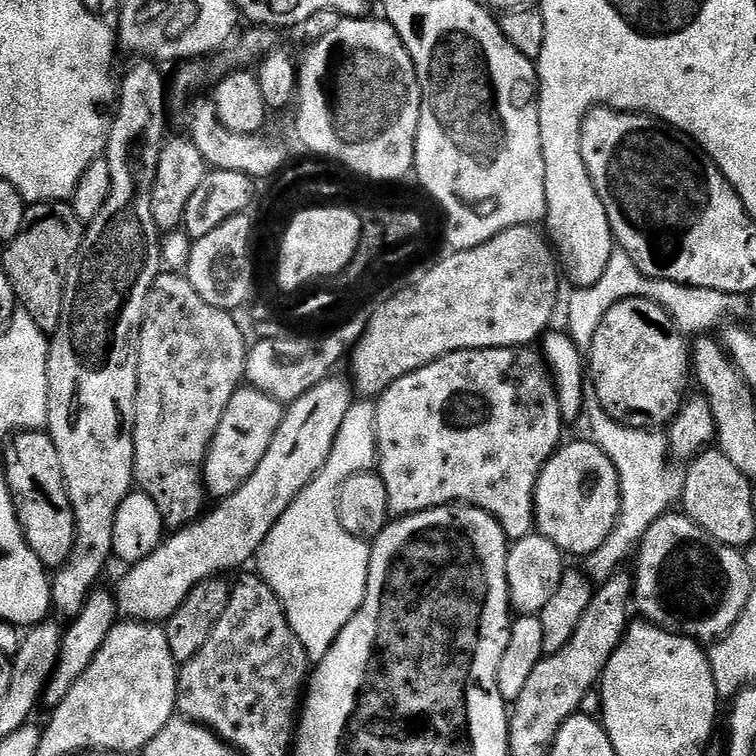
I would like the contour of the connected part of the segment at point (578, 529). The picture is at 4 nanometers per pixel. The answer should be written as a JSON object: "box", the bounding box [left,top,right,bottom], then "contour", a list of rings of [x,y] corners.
{"box":[532,439,618,557],"contour":[[[591,439],[561,443],[538,478],[532,502],[536,507],[535,531],[539,535],[550,538],[569,557],[589,556],[610,538],[610,530],[614,530],[614,522],[618,520],[618,470],[614,470],[614,462]]]}

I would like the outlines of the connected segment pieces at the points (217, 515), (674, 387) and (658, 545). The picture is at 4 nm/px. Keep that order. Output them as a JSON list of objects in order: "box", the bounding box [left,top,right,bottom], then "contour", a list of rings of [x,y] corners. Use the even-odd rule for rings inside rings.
[{"box":[114,379,354,624],"contour":[[[336,379],[324,380],[318,386],[306,390],[302,398],[285,407],[282,426],[278,426],[278,434],[274,434],[270,450],[266,450],[262,462],[258,462],[258,470],[254,470],[254,474],[246,478],[240,489],[225,500],[219,501],[212,513],[209,511],[201,515],[200,519],[187,524],[185,528],[173,531],[171,535],[161,540],[160,545],[150,555],[142,558],[142,562],[133,564],[127,569],[128,573],[121,578],[120,585],[114,588],[116,611],[121,617],[149,624],[167,622],[174,614],[174,610],[178,610],[178,606],[186,602],[186,594],[190,594],[194,586],[198,586],[204,580],[213,579],[217,574],[228,574],[224,572],[232,572],[255,557],[262,542],[266,542],[270,530],[274,530],[278,518],[286,514],[290,502],[294,502],[294,498],[302,494],[302,490],[330,458],[334,438],[338,438],[338,430],[342,426],[342,418],[346,418],[346,410],[350,410],[354,402],[353,385],[347,379],[344,379],[345,381]]]},{"box":[590,298,690,430],"contour":[[[630,298],[618,302],[618,306],[610,306],[602,318],[602,326],[598,326],[598,334],[594,334],[590,355],[590,384],[596,387],[594,399],[614,422],[627,428],[660,430],[680,413],[686,399],[684,387],[688,380],[690,384],[690,344],[662,306],[642,298]]]},{"box":[635,514,754,642],"contour":[[[683,514],[659,516],[654,526],[646,530],[635,560],[635,611],[637,608],[644,615],[641,617],[649,624],[657,624],[667,632],[676,632],[679,636],[689,636],[691,640],[697,642],[705,642],[704,640],[716,642],[727,636],[734,622],[738,622],[750,598],[750,590],[754,587],[754,577],[744,560],[744,552],[738,548],[719,544]]]}]

